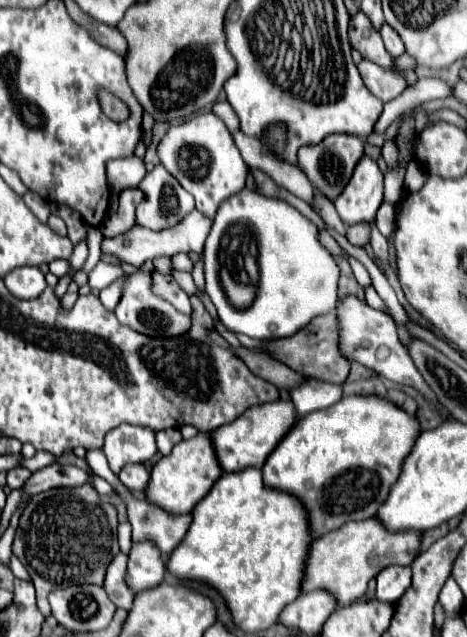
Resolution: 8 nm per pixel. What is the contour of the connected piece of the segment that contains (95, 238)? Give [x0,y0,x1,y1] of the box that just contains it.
[82,227,104,274]

